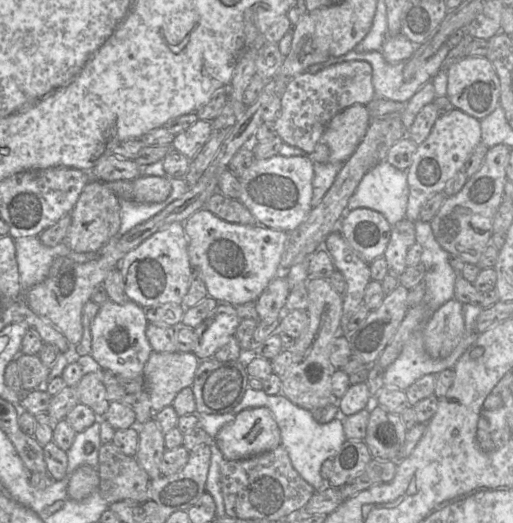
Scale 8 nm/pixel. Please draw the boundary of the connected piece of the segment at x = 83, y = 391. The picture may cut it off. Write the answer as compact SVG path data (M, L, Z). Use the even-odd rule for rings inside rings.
M104 371L83 375L77 385L79 403L90 407L98 418L103 418L110 402L106 398L106 389L102 381Z

